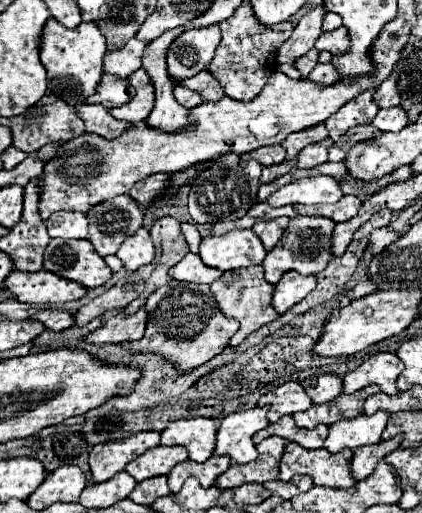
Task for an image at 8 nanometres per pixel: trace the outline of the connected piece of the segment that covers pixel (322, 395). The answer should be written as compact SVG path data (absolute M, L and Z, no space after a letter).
M313 374L303 380L303 388L313 404L325 404L343 392L343 380L337 374Z

